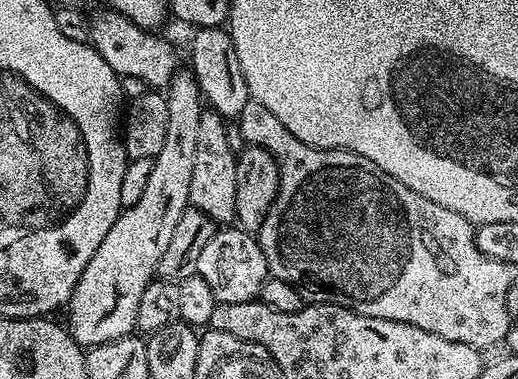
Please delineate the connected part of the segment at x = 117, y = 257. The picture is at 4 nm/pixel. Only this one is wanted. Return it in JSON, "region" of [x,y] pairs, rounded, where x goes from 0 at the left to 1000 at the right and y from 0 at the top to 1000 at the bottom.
{"region":[[[342,179],[332,222],[320,237],[320,253],[326,277],[320,367],[315,369],[311,398],[293,417],[290,472],[282,472],[282,493],[274,501],[266,536],[259,536],[259,546],[249,551],[234,549],[230,567],[224,570],[220,599],[212,599],[212,609],[205,609],[205,631],[189,641],[189,662],[181,662],[174,694],[166,694],[166,715],[158,715],[139,770],[139,786],[131,792],[127,865],[156,916],[212,905],[230,889],[249,887],[263,868],[266,799],[274,799],[274,768],[282,768],[286,749],[303,728],[301,707],[336,620],[336,596],[344,591],[344,578],[351,578],[351,557],[365,549],[367,459],[375,451],[382,332],[398,293],[390,274],[386,232],[369,179]]]}

